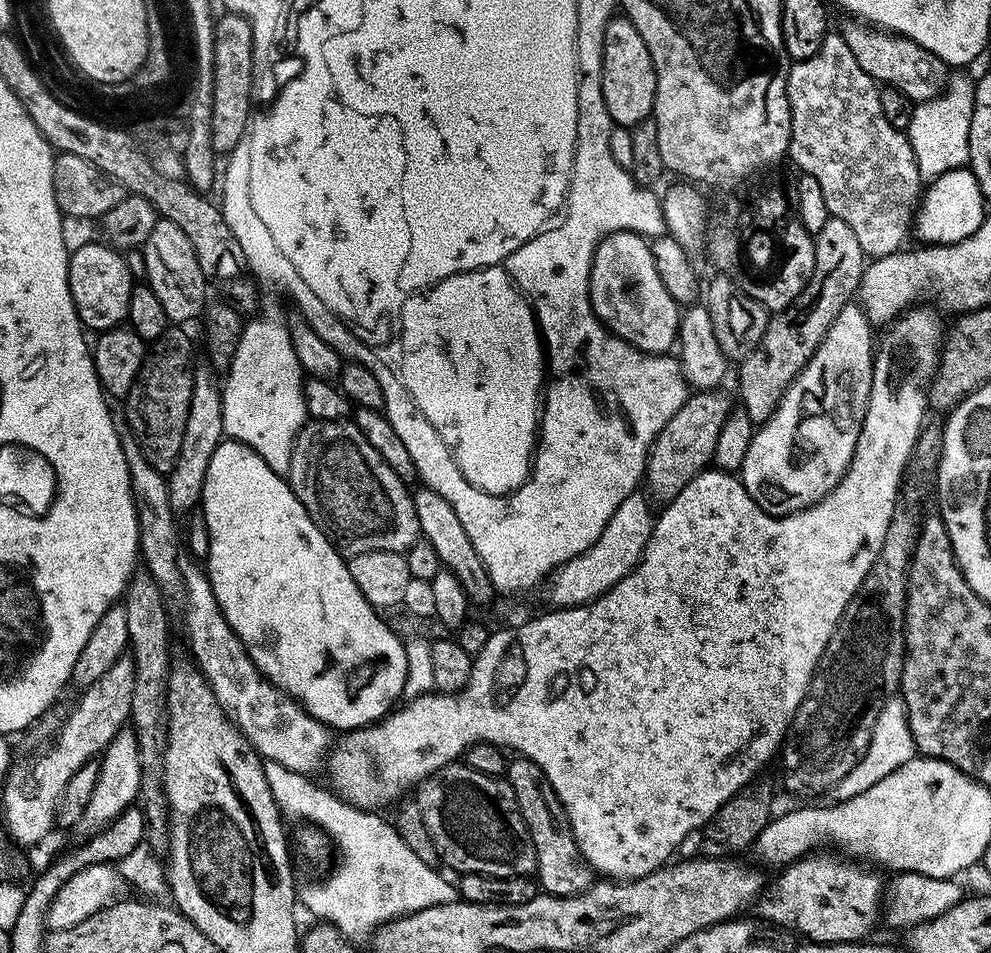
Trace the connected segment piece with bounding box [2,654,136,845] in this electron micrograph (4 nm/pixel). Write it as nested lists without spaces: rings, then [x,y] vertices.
[[[125,654],[118,662],[114,662],[114,666],[98,682],[79,693],[81,696],[76,709],[55,733],[56,745],[45,756],[38,757],[29,766],[28,772],[22,773],[16,781],[12,781],[12,778],[3,781],[4,820],[2,824],[17,845],[40,844],[51,834],[52,828],[57,827],[56,812],[60,809],[60,799],[66,790],[66,784],[74,778],[74,774],[83,764],[95,761],[121,728],[129,723],[134,702],[135,682],[135,663],[131,655]]]

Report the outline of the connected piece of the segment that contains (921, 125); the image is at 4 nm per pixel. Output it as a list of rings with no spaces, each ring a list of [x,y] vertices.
[[[953,75],[948,87],[932,100],[915,105],[908,120],[906,135],[914,152],[921,177],[935,178],[946,170],[963,168],[968,163],[970,114],[974,110],[974,84],[964,76]]]

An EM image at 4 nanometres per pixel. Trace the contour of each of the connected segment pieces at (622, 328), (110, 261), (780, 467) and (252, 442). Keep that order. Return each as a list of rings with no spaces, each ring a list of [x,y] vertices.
[[[611,232],[603,236],[592,259],[588,293],[596,317],[612,335],[635,349],[649,354],[673,351],[680,330],[681,305],[662,286],[658,266],[654,266],[652,245],[637,232]]]
[[[99,243],[84,244],[81,248],[73,247],[68,258],[68,281],[76,313],[80,316],[81,325],[88,330],[93,328],[93,333],[96,334],[127,321],[134,283],[127,262],[120,257],[123,255],[107,243]]]
[[[849,302],[845,305],[838,316],[834,318],[833,324],[830,326],[825,337],[822,338],[821,344],[814,350],[812,357],[806,362],[804,369],[797,372],[796,377],[788,383],[788,387],[785,388],[782,398],[776,404],[774,414],[770,414],[770,418],[753,431],[750,450],[746,450],[746,458],[738,470],[738,478],[744,483],[744,488],[750,494],[750,498],[754,498],[754,502],[763,512],[769,512],[771,516],[786,516],[790,512],[800,512],[804,508],[816,504],[824,496],[829,496],[836,489],[841,478],[848,473],[848,467],[852,465],[854,450],[858,442],[858,434],[862,430],[862,422],[864,421],[866,406],[870,398],[870,390],[872,389],[872,361],[874,359],[872,332],[874,332],[873,325],[868,323],[868,316],[865,315],[859,303]]]
[[[260,316],[243,325],[236,342],[236,349],[232,352],[230,367],[227,369],[228,381],[223,381],[222,395],[224,397],[225,437],[237,440],[239,444],[253,448],[263,458],[270,470],[281,474],[287,473],[292,457],[292,445],[296,443],[296,435],[309,419],[304,405],[304,382],[306,376],[300,369],[298,358],[295,357],[294,346],[291,345],[291,334],[285,317]]]

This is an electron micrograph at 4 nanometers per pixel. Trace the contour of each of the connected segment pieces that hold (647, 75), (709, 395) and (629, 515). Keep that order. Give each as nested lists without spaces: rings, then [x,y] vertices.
[[[623,14],[613,15],[606,26],[606,38],[602,50],[602,98],[604,108],[610,110],[613,125],[630,130],[638,122],[649,119],[654,106],[656,93],[655,59],[646,50],[646,42],[642,42],[642,34],[628,21]]]
[[[696,390],[685,399],[684,405],[677,410],[662,426],[660,433],[654,438],[654,442],[648,447],[648,461],[644,463],[643,483],[648,483],[646,492],[649,497],[657,496],[660,502],[672,500],[683,490],[687,484],[712,464],[714,446],[718,442],[718,430],[726,422],[729,412],[732,411],[733,401],[728,401],[728,396],[721,390]]]
[[[643,491],[630,493],[618,510],[614,510],[610,522],[606,522],[596,541],[582,554],[561,564],[553,572],[548,587],[555,607],[576,607],[596,600],[633,571],[644,554],[648,539],[652,537],[652,527],[656,524],[656,516],[648,503],[649,497]]]

